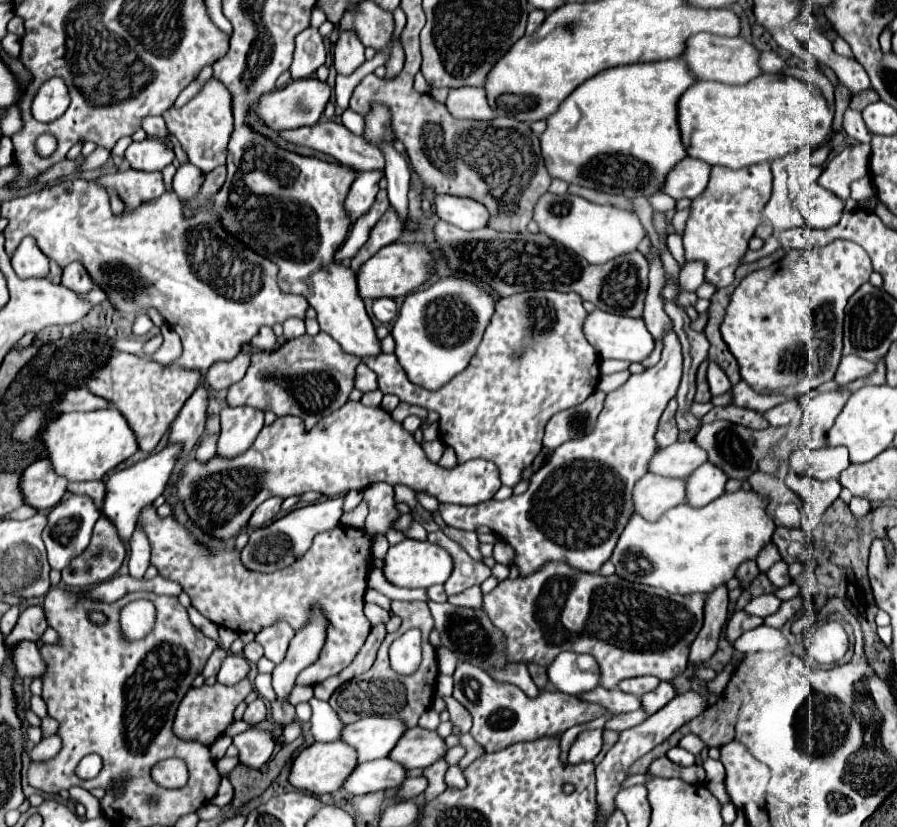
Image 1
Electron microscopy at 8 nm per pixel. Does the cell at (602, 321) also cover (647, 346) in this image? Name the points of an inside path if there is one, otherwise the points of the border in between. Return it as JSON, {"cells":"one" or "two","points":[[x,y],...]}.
{"cells":"one","points":[[611,340]]}

